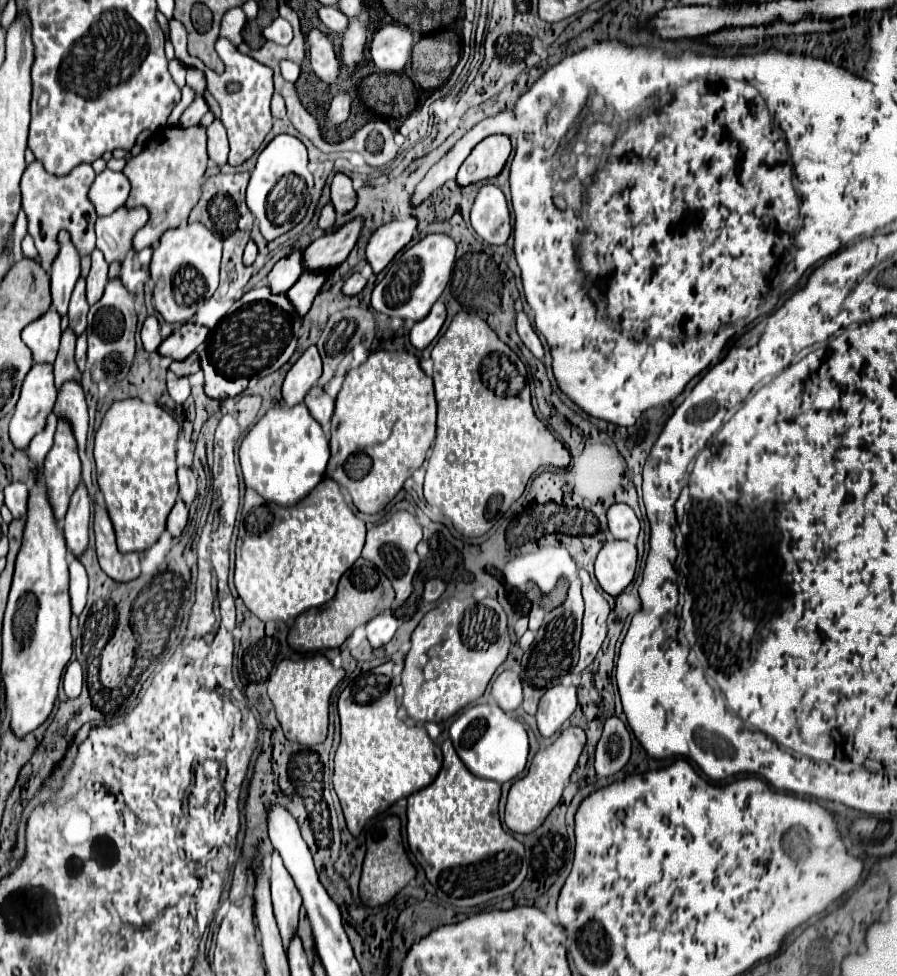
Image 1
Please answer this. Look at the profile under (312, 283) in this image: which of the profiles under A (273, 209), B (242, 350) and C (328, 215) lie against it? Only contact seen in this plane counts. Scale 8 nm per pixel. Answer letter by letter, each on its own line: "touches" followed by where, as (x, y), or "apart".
A: apart
B: touches (293, 304)
C: apart

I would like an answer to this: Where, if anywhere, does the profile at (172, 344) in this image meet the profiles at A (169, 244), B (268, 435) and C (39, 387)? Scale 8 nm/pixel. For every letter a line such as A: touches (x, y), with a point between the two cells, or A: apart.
A: touches (183, 321)
B: apart
C: apart

